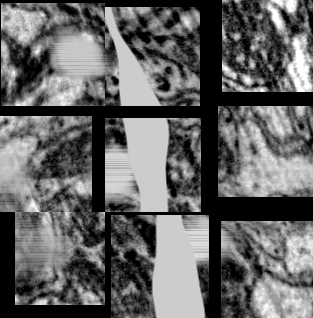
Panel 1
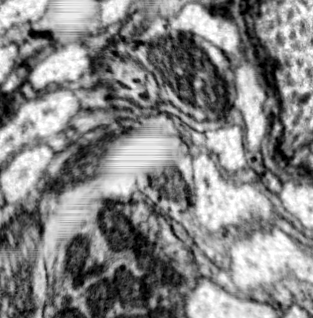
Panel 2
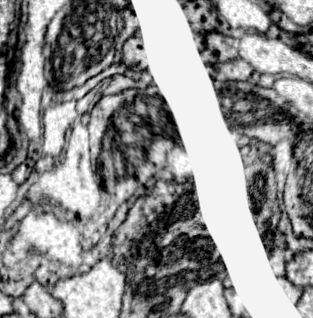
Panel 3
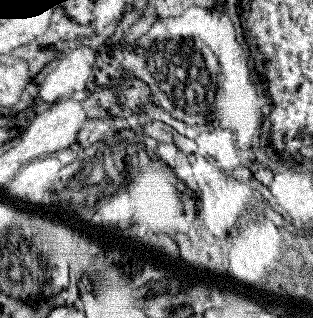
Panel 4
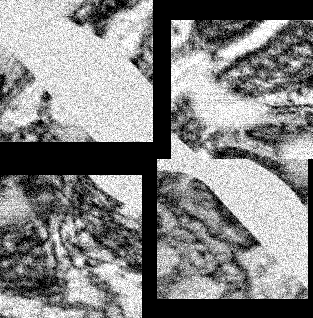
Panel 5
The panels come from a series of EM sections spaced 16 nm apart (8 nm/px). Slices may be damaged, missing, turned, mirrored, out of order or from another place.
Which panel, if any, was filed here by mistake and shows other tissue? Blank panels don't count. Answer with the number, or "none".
none

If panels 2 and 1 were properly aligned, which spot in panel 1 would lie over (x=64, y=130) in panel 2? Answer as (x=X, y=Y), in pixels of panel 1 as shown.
(x=53, y=120)

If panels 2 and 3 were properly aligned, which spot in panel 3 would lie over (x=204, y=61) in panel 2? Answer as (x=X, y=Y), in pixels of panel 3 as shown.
(x=66, y=32)

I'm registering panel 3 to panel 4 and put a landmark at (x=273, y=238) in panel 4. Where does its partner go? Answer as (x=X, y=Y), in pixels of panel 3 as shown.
(x=31, y=227)

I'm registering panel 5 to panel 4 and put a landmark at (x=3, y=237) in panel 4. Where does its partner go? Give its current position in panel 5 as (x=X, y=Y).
(x=277, y=39)

